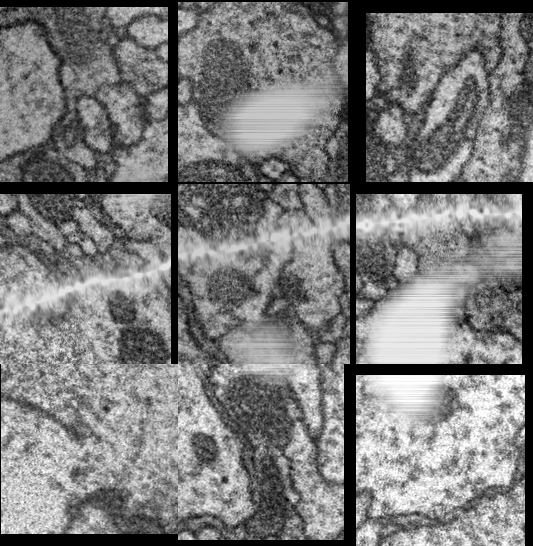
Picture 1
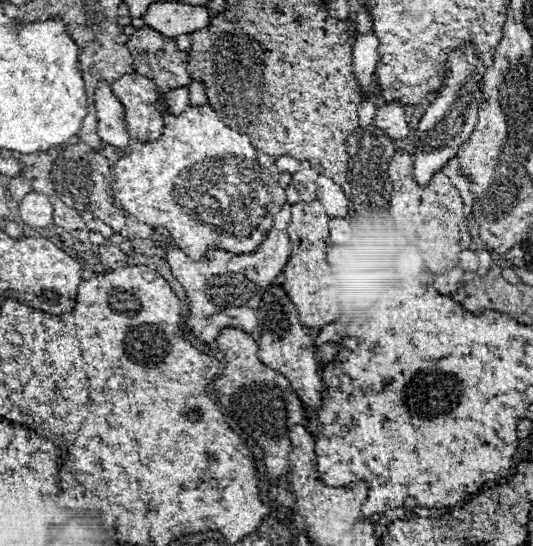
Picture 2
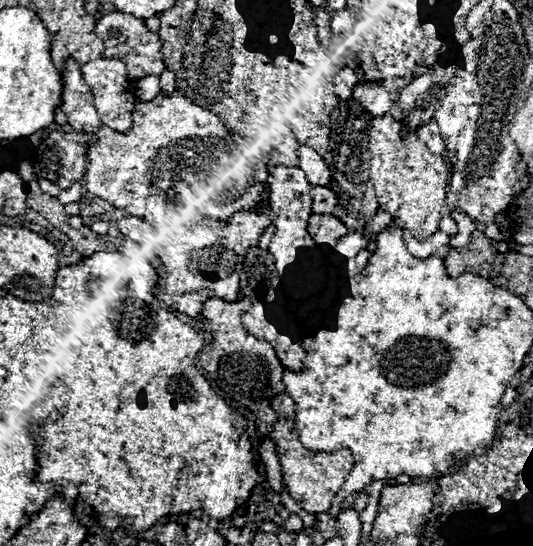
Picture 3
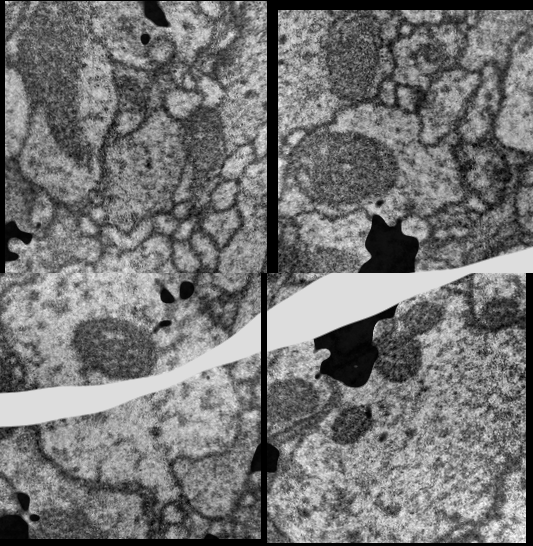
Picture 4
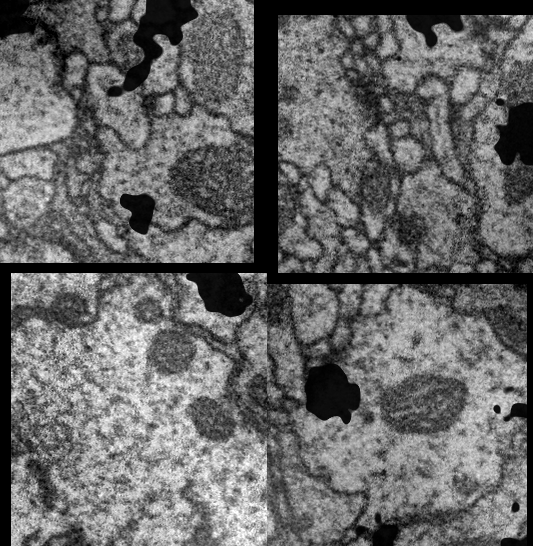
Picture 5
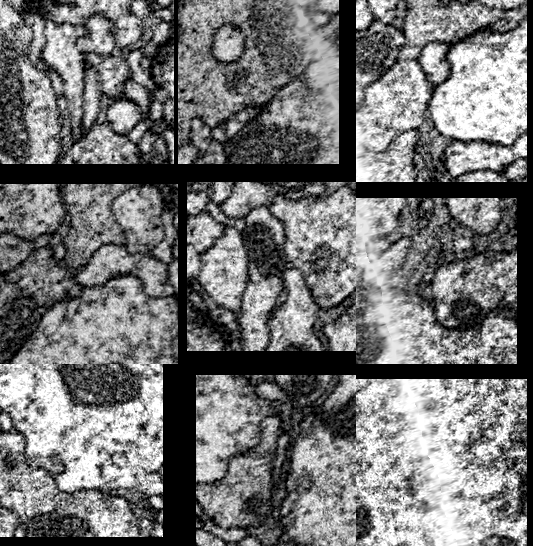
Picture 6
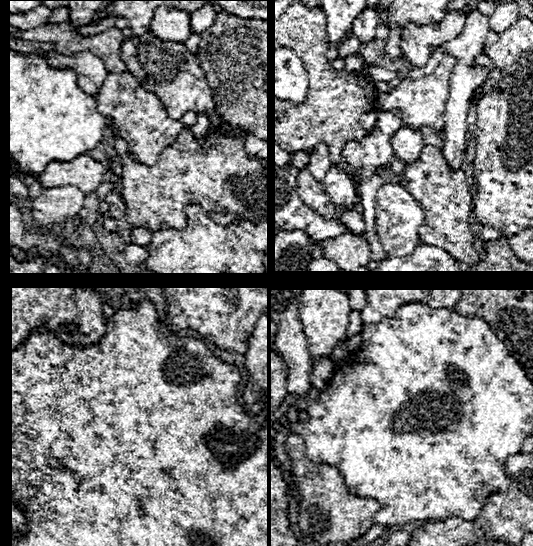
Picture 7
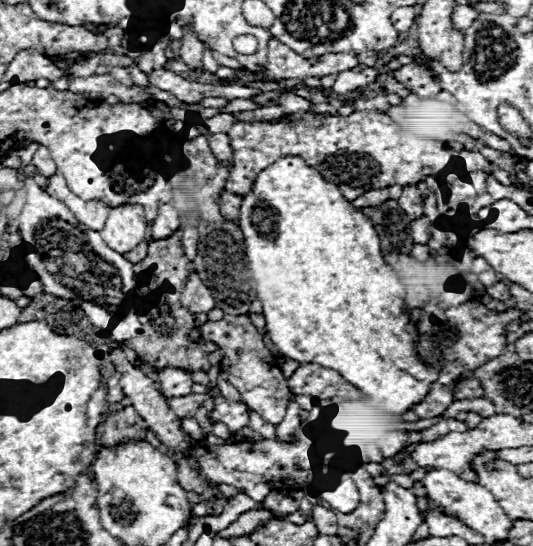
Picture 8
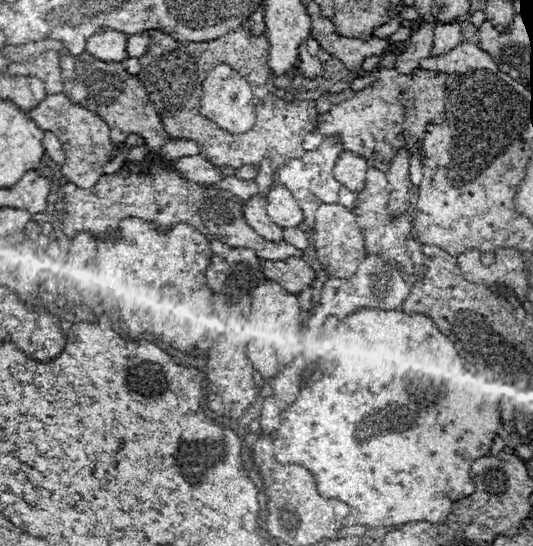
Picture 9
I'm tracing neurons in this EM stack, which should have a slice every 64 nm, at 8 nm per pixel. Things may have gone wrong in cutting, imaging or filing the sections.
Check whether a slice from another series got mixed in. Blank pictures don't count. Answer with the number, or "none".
8

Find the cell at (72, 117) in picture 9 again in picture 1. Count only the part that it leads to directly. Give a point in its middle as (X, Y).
(126, 108)

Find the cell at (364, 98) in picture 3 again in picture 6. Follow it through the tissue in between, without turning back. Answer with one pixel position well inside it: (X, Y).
(123, 115)

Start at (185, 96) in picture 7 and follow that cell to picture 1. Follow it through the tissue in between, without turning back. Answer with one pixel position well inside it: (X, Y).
(140, 67)

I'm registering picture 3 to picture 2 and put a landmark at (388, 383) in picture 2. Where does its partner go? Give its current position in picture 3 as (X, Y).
(372, 352)

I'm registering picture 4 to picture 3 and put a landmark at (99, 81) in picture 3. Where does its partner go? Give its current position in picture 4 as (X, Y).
(455, 91)

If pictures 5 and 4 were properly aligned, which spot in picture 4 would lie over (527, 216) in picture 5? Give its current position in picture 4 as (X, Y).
(53, 152)

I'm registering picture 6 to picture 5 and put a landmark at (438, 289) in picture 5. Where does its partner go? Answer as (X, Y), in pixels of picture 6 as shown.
(90, 276)

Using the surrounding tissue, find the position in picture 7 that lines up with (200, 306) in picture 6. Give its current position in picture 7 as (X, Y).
(351, 346)

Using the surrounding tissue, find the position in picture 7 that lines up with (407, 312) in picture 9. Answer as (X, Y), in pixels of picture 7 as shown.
(458, 311)

